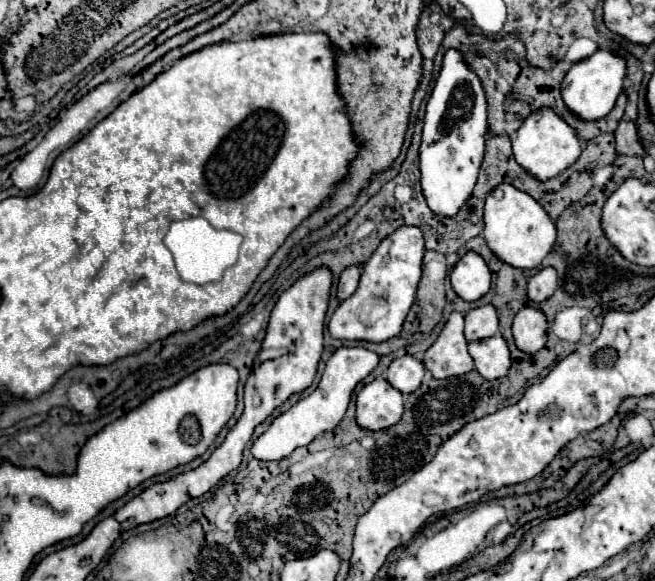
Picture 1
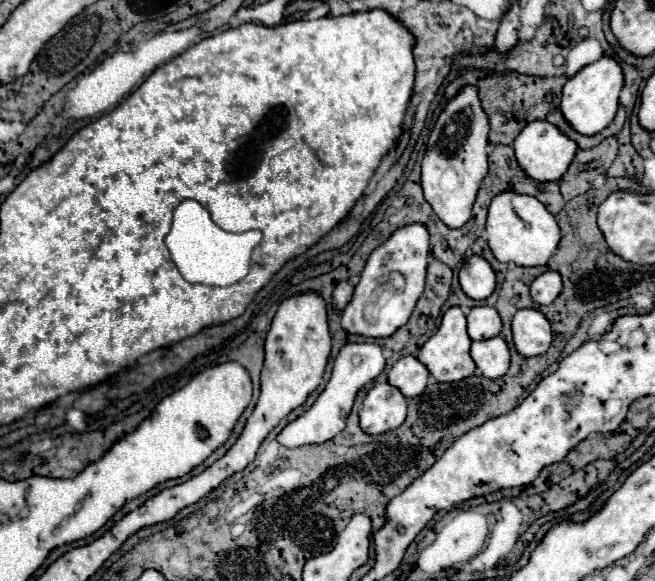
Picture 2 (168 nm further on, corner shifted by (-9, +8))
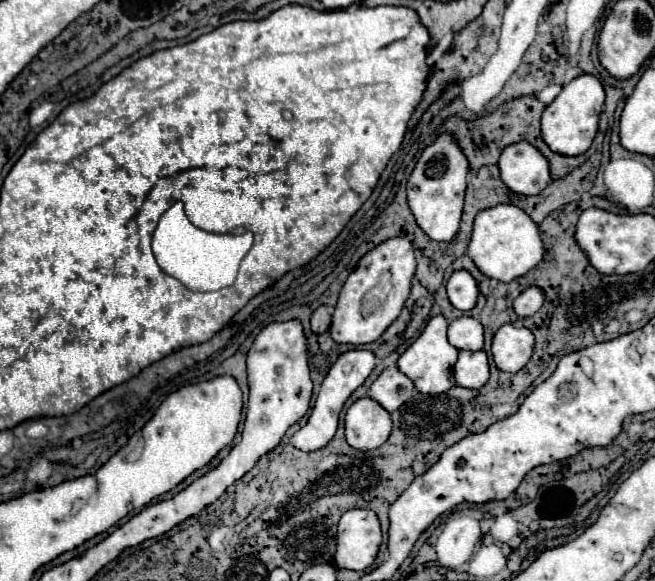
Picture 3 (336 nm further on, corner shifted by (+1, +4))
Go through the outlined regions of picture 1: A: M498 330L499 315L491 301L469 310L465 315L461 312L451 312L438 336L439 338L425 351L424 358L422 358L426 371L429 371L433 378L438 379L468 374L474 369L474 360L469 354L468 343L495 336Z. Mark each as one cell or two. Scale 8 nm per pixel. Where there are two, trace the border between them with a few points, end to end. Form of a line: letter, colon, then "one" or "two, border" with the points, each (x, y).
A: two, border (464, 315), (463, 332), (468, 342)

